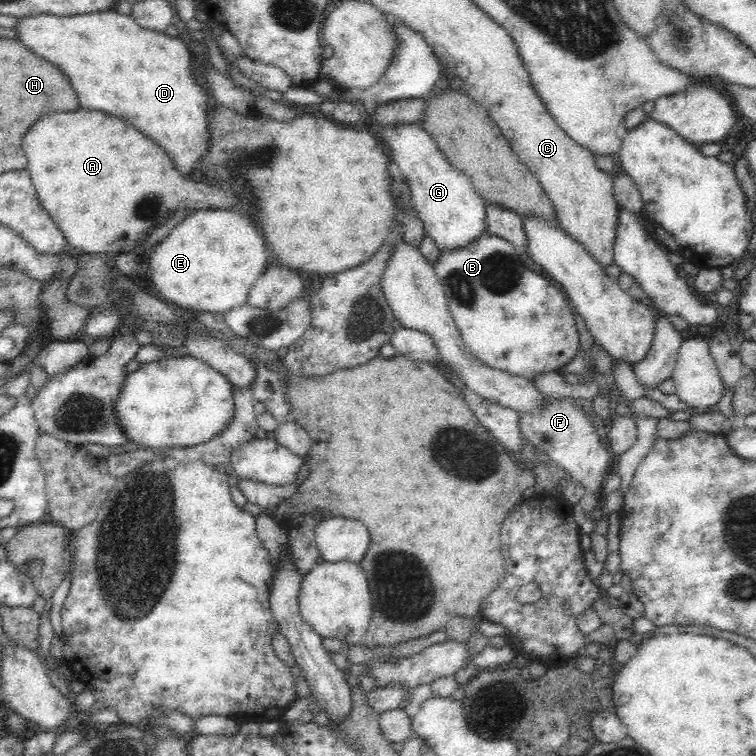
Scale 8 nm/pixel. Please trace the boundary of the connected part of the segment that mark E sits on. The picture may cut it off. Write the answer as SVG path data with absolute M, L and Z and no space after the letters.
M232 209L191 212L170 230L164 240L147 252L143 261L148 266L148 276L164 302L170 302L173 307L221 314L246 304L250 288L266 271L270 261L266 258L265 242L260 238L258 230L252 226L248 216L238 212Z

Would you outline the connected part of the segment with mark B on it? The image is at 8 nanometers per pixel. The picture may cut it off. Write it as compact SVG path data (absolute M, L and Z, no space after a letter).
M480 234L472 244L466 244L460 250L441 250L434 268L460 335L464 337L464 345L489 368L532 380L544 372L563 370L575 355L580 338L575 314L567 306L567 296L545 277L528 271L520 258L520 251L512 242L494 234Z

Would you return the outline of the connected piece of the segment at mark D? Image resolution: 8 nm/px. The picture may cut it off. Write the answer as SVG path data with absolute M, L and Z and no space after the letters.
M116 10L70 16L28 15L18 17L13 28L18 42L42 60L56 64L66 74L82 108L118 116L158 142L180 173L186 175L194 170L196 160L205 153L208 144L207 108L211 102L193 79L193 58L188 51L186 37L170 37L164 31L142 28L130 15Z

